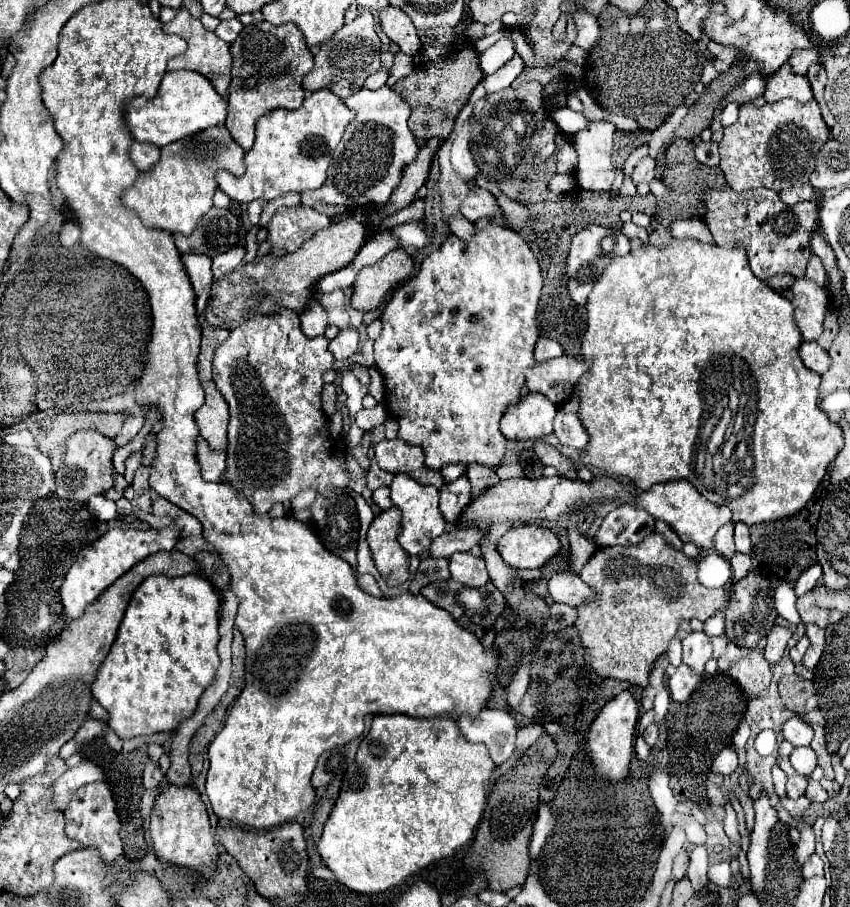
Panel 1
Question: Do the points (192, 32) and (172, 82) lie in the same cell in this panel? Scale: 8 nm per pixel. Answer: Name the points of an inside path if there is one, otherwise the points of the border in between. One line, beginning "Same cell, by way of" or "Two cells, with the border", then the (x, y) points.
Two cells, with the border (166, 71), (197, 71), (197, 73), (204, 75), (211, 82), (215, 91), (223, 99), (228, 100)

